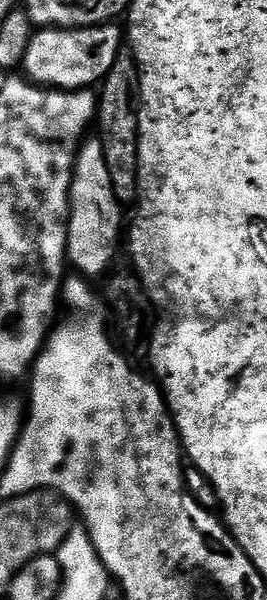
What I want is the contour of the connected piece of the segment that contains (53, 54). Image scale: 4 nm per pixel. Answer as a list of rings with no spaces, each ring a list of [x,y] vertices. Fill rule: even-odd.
[[[111,22],[91,28],[42,28],[35,31],[28,54],[22,60],[25,75],[33,83],[47,88],[86,90],[97,85],[106,79],[112,70],[112,62],[116,62],[118,53],[123,51],[124,32],[118,26]]]

